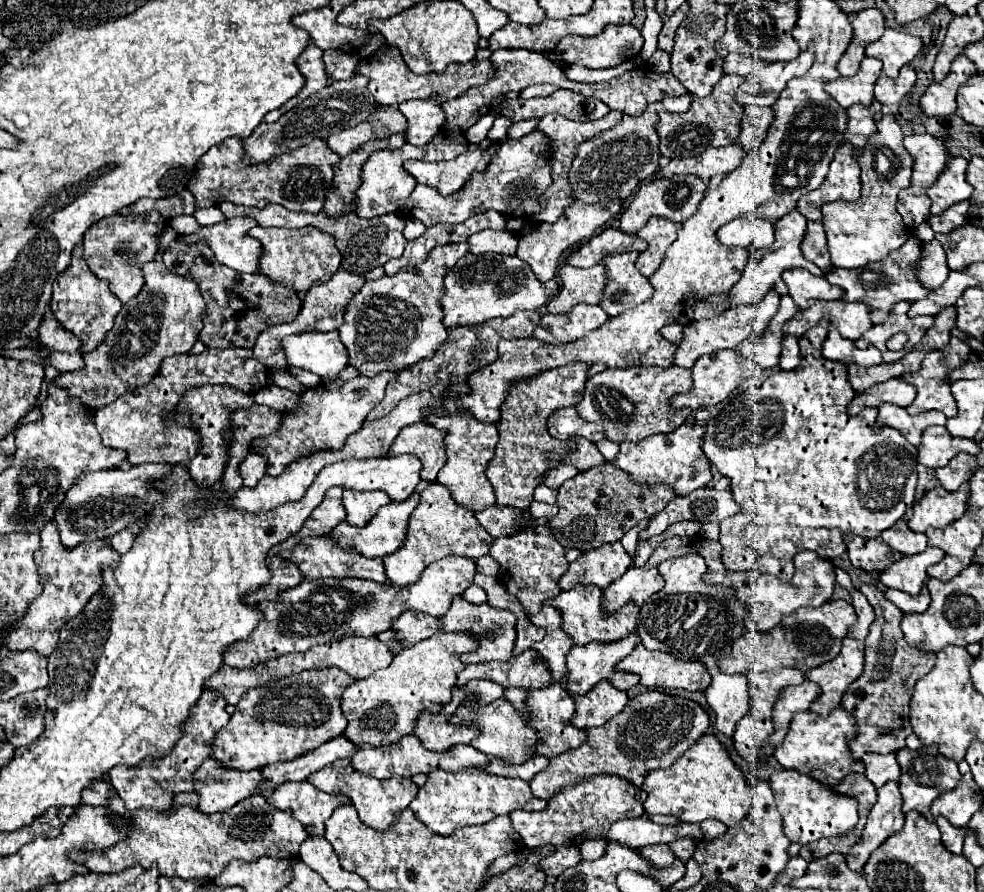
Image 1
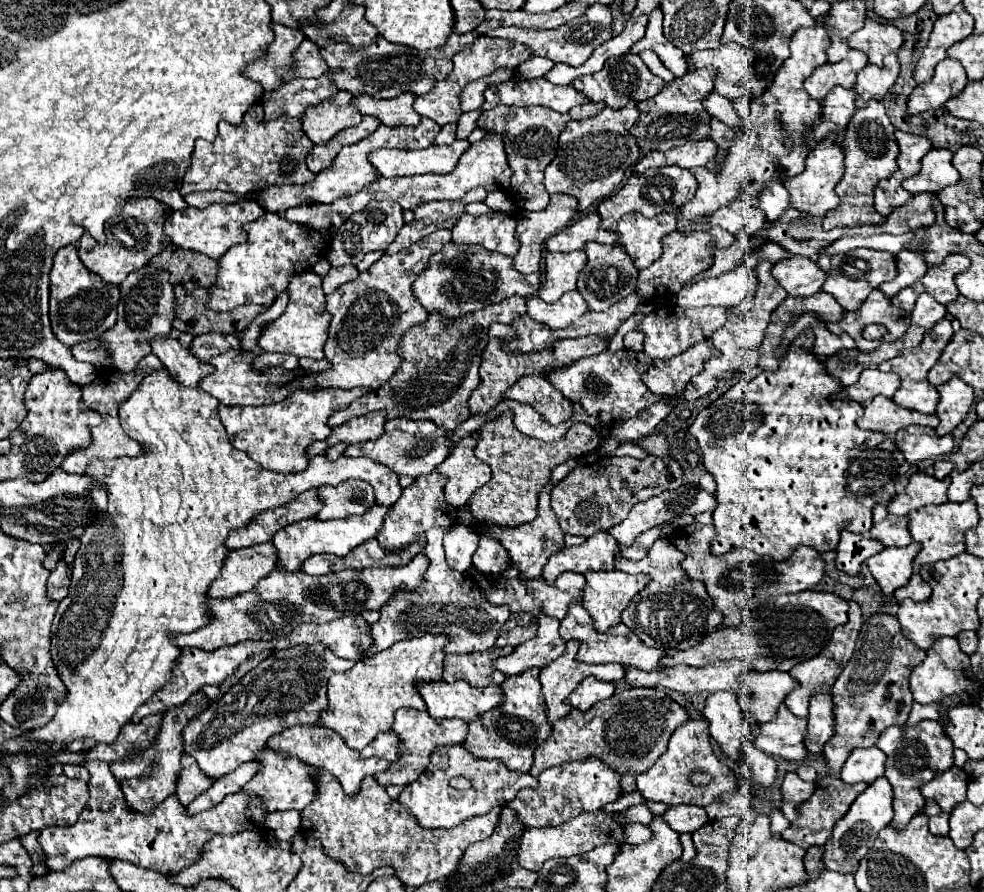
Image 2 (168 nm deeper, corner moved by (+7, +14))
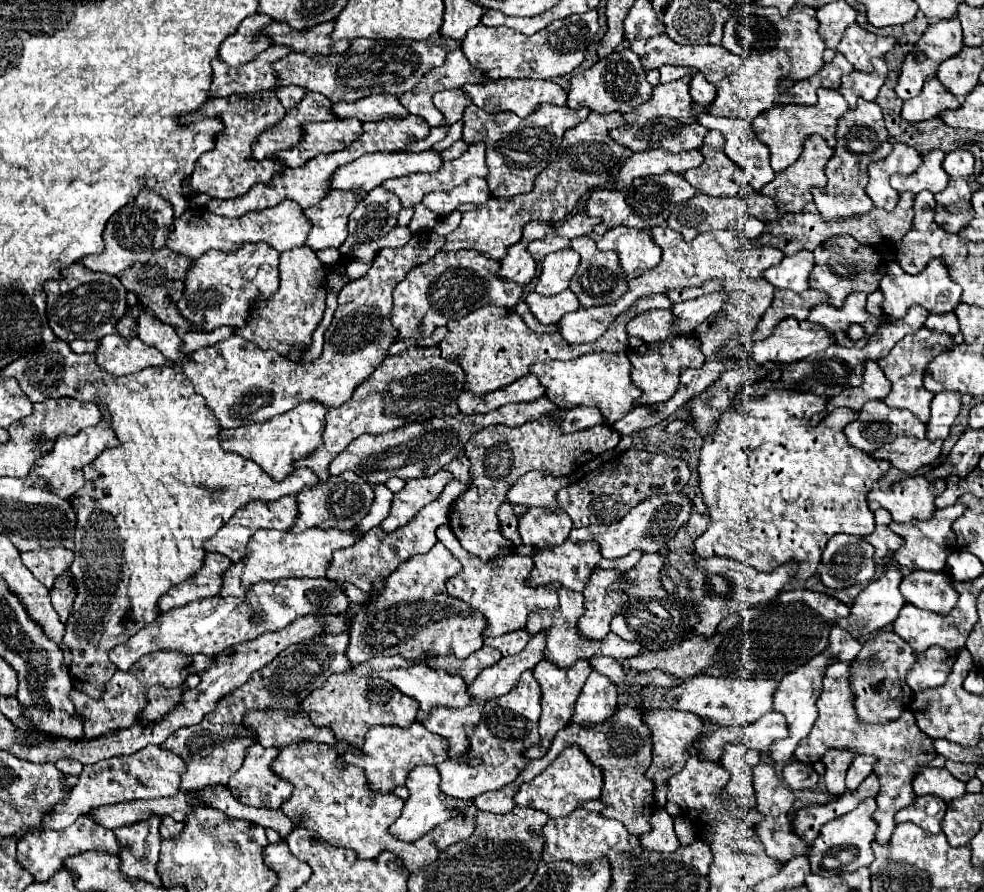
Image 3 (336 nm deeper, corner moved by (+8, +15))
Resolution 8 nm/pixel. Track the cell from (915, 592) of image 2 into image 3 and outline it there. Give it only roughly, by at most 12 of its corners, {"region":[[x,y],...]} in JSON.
{"region":[[912,571],[900,591],[908,603],[948,615],[958,601],[950,577]]}

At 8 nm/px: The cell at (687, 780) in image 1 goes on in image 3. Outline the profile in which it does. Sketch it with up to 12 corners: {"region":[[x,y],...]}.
{"region":[[648,709],[656,803],[688,757],[704,723],[690,711]]}

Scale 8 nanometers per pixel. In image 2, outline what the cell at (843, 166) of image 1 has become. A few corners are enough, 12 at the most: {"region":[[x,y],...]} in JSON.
{"region":[[823,138],[783,186],[791,206],[825,216],[839,204],[843,148]]}

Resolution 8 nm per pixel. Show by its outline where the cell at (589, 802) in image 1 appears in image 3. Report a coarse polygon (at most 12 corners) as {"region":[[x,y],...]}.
{"region":[[570,745],[514,801],[550,819],[600,799],[602,771]]}

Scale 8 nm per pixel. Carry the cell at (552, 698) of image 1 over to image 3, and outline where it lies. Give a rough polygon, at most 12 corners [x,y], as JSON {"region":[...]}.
{"region":[[524,671],[470,729],[478,767],[438,763],[440,791],[502,789],[538,741],[540,685]]}

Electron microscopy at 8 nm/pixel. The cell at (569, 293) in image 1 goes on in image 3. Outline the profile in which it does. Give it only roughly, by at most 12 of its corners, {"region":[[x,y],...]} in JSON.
{"region":[[572,249],[548,253],[536,293],[556,295],[570,285],[578,267]]}

